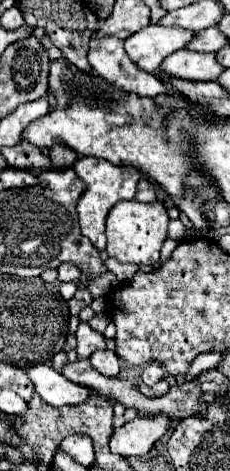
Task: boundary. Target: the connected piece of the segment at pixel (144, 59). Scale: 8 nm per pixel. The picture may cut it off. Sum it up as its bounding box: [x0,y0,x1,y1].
[124,25,194,73]

